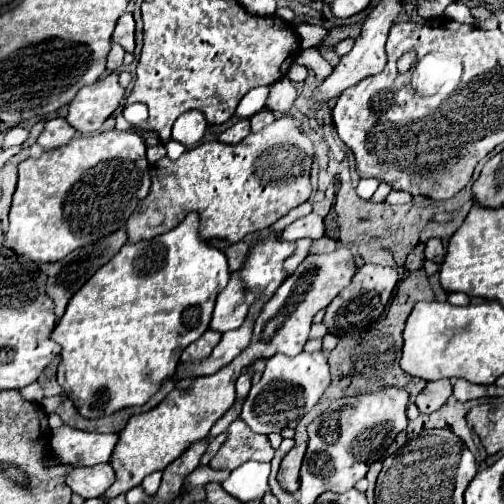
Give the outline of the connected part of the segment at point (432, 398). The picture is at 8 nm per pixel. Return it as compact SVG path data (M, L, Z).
M449 378L433 380L433 382L427 382L423 392L417 396L415 404L421 414L431 414L439 410L449 396L451 396L451 380Z

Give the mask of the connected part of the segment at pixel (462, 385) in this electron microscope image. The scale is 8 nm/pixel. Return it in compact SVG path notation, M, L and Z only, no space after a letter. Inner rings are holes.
M453 380L453 396L459 400L459 402L467 402L467 400L473 400L473 398L485 398L487 396L487 386L481 386L481 384L471 384L467 380Z

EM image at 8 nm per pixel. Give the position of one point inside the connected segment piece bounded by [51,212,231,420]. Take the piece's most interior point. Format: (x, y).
(122, 334)

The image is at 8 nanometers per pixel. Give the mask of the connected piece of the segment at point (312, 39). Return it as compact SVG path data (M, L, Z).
M309 22L295 24L295 32L299 34L299 40L301 40L301 48L303 50L305 48L311 48L311 46L317 46L325 38L325 34L327 34L325 28L321 28L317 24L309 24Z

